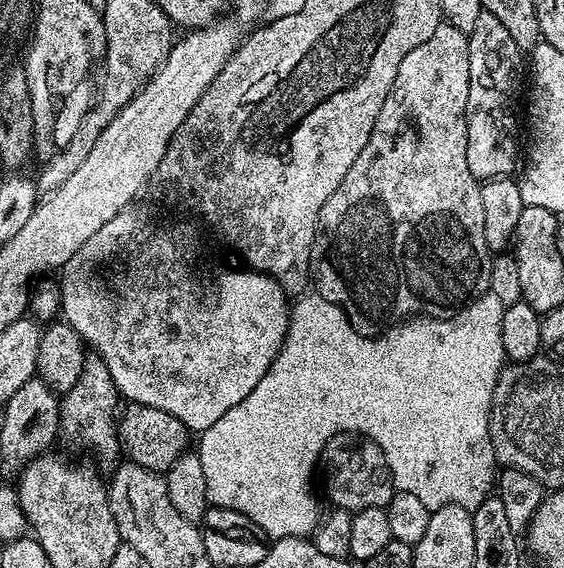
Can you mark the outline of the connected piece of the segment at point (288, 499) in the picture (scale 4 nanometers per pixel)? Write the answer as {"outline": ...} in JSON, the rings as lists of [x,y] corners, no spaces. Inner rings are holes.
{"outline":[[[317,293],[309,294],[303,294],[301,296],[303,299],[295,307],[293,304],[288,315],[286,332],[281,337],[280,346],[270,362],[270,367],[260,377],[258,384],[251,388],[243,400],[235,404],[232,409],[228,409],[228,413],[224,413],[224,417],[220,417],[220,421],[216,421],[216,425],[201,432],[202,444],[196,447],[196,454],[200,457],[204,469],[207,500],[213,506],[236,509],[240,513],[244,513],[244,517],[251,519],[255,528],[271,540],[313,536],[314,529],[320,522],[318,503],[314,500],[313,489],[310,488],[310,474],[314,471],[314,462],[316,464],[319,462],[327,441],[333,435],[353,433],[359,437],[371,439],[376,445],[380,445],[380,449],[388,461],[388,469],[390,476],[394,479],[395,488],[420,497],[420,501],[424,501],[424,505],[431,509],[444,505],[460,505],[473,513],[485,499],[491,498],[496,487],[494,442],[490,439],[490,399],[494,396],[498,374],[502,372],[504,366],[502,349],[503,303],[492,294],[483,293],[482,296],[479,294],[477,298],[467,302],[461,310],[451,317],[410,317],[399,322],[402,323],[399,327],[387,326],[385,330],[378,333],[383,333],[383,335],[369,339],[366,336],[369,334],[363,333],[359,328],[350,324],[350,316],[342,310],[339,304],[328,301]]]}

